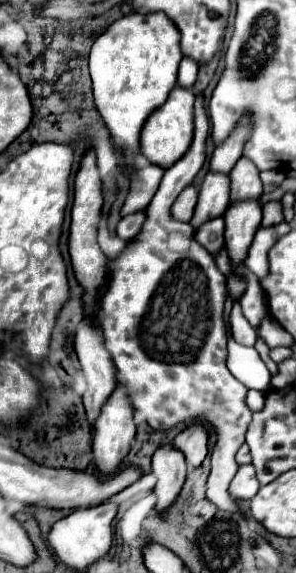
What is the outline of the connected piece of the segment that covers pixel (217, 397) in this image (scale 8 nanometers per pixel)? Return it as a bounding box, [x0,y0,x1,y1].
[101,97,253,513]

